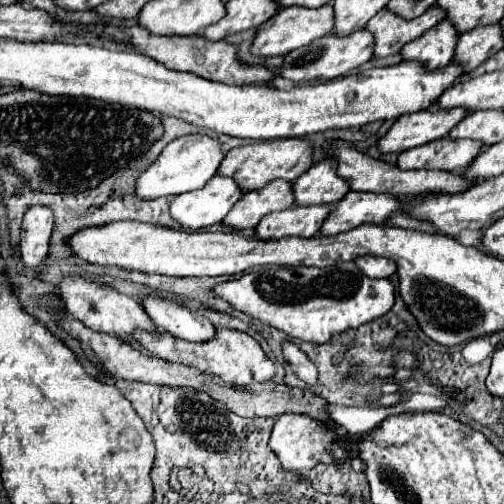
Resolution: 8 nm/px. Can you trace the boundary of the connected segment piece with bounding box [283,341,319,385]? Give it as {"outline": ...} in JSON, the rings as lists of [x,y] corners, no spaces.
{"outline":[[[285,341],[283,343],[283,355],[285,355],[285,361],[289,363],[289,367],[293,369],[293,373],[301,381],[305,381],[309,385],[317,385],[317,375],[319,375],[317,367],[313,365],[313,361],[301,349],[297,349],[295,343]]]}

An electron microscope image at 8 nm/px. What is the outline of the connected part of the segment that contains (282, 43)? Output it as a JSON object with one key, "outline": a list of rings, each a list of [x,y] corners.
{"outline":[[[323,5],[317,9],[281,9],[269,21],[257,27],[255,39],[251,43],[251,55],[255,57],[273,57],[287,55],[289,51],[309,45],[311,41],[325,37],[333,31],[333,9],[331,5]]]}

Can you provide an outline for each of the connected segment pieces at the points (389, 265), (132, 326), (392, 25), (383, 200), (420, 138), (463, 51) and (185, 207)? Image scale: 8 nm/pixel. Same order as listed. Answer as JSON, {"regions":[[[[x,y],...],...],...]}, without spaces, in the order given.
{"regions":[[[[363,255],[353,259],[355,265],[371,279],[381,279],[381,277],[391,277],[395,273],[395,263],[385,259],[385,257],[373,257],[373,255]]],[[[67,277],[61,283],[61,297],[67,303],[67,311],[93,331],[115,335],[115,337],[121,337],[121,339],[127,339],[127,341],[133,341],[131,335],[133,335],[135,329],[143,329],[143,331],[149,331],[149,333],[159,333],[159,329],[155,327],[151,317],[145,313],[145,309],[135,299],[131,299],[127,295],[121,295],[107,285],[91,283],[87,279],[79,279],[79,277]]],[[[435,7],[427,9],[423,13],[423,17],[417,17],[415,21],[403,21],[401,17],[387,13],[387,9],[381,9],[365,25],[365,29],[375,39],[373,57],[379,59],[379,57],[399,53],[405,43],[419,39],[425,31],[435,27],[439,21],[443,21],[443,13],[439,13],[439,9],[435,9]]],[[[349,191],[339,203],[335,203],[335,209],[323,221],[319,235],[337,235],[365,223],[381,225],[393,211],[399,211],[399,201],[401,199],[389,195]]],[[[437,109],[437,111],[417,111],[411,115],[401,115],[385,137],[379,139],[379,153],[401,153],[411,147],[445,137],[459,121],[467,115],[465,109]]],[[[487,25],[483,29],[473,29],[471,33],[459,35],[455,45],[453,63],[461,65],[465,73],[477,69],[485,59],[503,49],[503,39],[499,33],[499,25]]],[[[215,175],[205,187],[187,191],[171,199],[171,217],[187,231],[199,231],[221,223],[243,191],[229,177]]]]}

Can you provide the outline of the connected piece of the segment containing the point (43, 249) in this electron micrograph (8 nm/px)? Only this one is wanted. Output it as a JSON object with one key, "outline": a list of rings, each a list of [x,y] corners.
{"outline":[[[35,205],[25,213],[21,229],[21,259],[27,271],[35,271],[47,257],[49,237],[53,231],[53,213],[49,207]]]}

